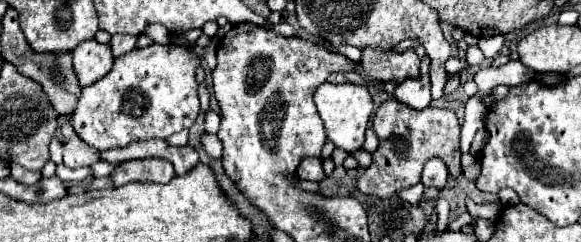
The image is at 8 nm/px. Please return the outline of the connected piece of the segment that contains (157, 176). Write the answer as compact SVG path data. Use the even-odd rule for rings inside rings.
M144 158L144 160L128 160L110 176L116 186L124 186L128 182L158 182L166 184L174 178L174 166L168 160L160 158Z

